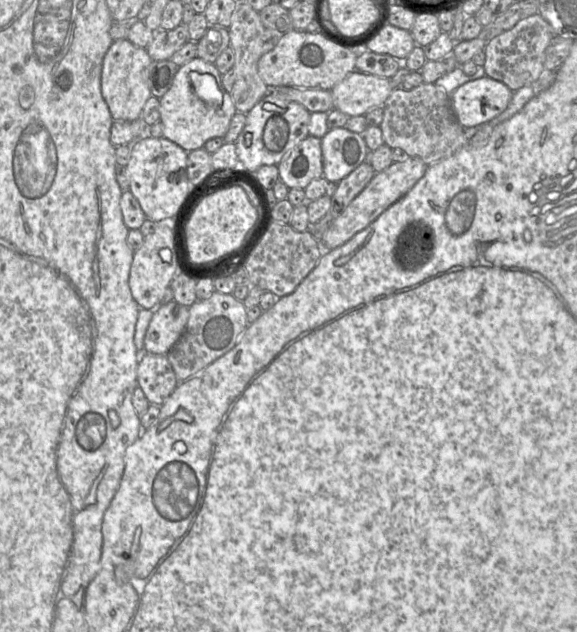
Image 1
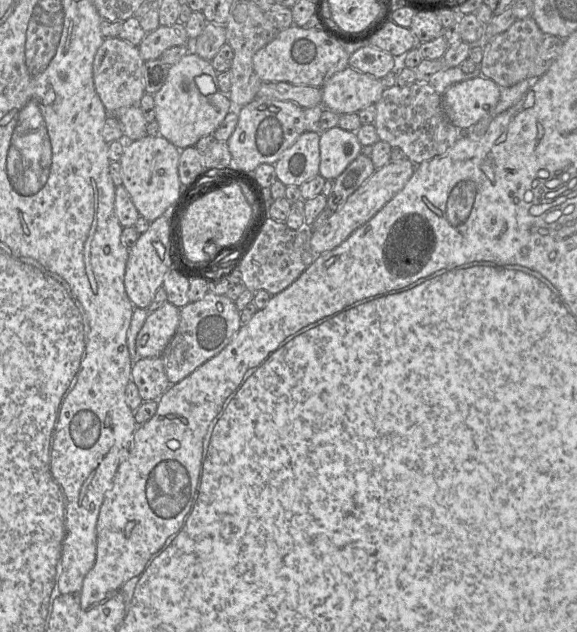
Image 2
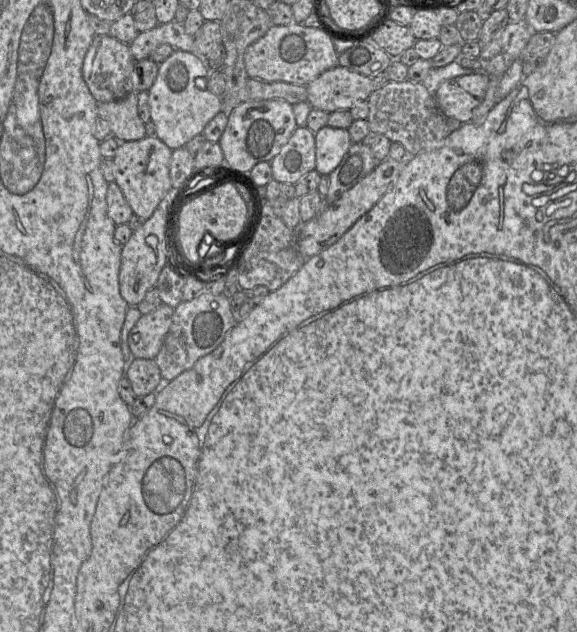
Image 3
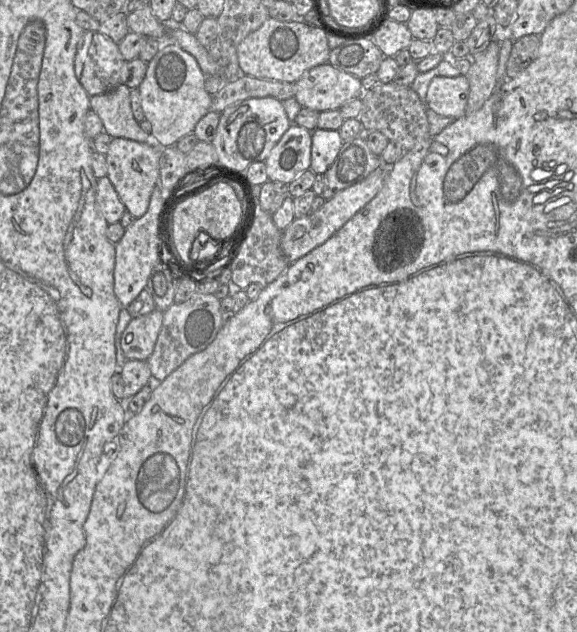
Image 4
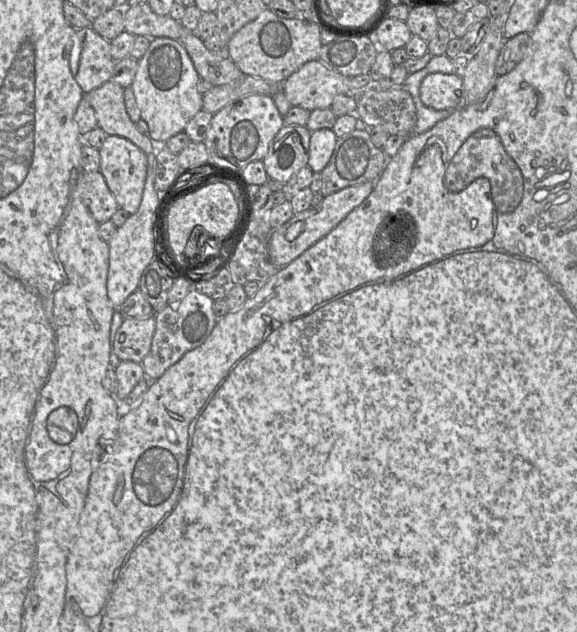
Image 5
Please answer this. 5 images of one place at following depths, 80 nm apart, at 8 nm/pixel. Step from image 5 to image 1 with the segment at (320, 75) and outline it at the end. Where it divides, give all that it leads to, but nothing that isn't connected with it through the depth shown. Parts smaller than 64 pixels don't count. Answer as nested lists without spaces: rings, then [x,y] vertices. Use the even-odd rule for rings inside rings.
[[[353,71],[332,89],[334,109],[350,117],[383,107],[393,91],[390,78]]]

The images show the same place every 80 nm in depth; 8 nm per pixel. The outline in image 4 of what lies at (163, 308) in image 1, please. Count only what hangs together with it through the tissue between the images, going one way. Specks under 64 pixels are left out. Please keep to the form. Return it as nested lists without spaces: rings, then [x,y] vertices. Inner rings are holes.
[[[154,311],[133,317],[120,339],[120,345],[127,360],[146,361],[152,354],[163,321],[163,311]]]

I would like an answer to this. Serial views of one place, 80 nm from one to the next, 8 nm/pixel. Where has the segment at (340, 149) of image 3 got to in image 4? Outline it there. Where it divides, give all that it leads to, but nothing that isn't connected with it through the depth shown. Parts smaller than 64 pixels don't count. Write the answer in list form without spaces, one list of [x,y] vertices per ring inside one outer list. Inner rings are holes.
[[[316,128],[312,131],[311,166],[315,175],[323,175],[335,161],[343,140],[337,130]]]

